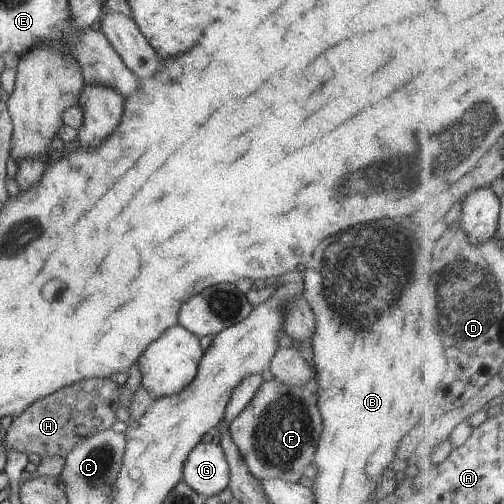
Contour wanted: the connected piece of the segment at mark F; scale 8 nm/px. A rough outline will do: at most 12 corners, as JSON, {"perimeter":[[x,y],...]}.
{"perimeter":[[316,379],[264,380],[230,422],[250,474],[300,483],[322,432]]}

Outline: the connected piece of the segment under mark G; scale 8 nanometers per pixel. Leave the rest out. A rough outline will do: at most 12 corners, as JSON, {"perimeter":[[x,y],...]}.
{"perimeter":[[217,439],[186,457],[182,480],[208,498],[226,490],[228,460]]}

